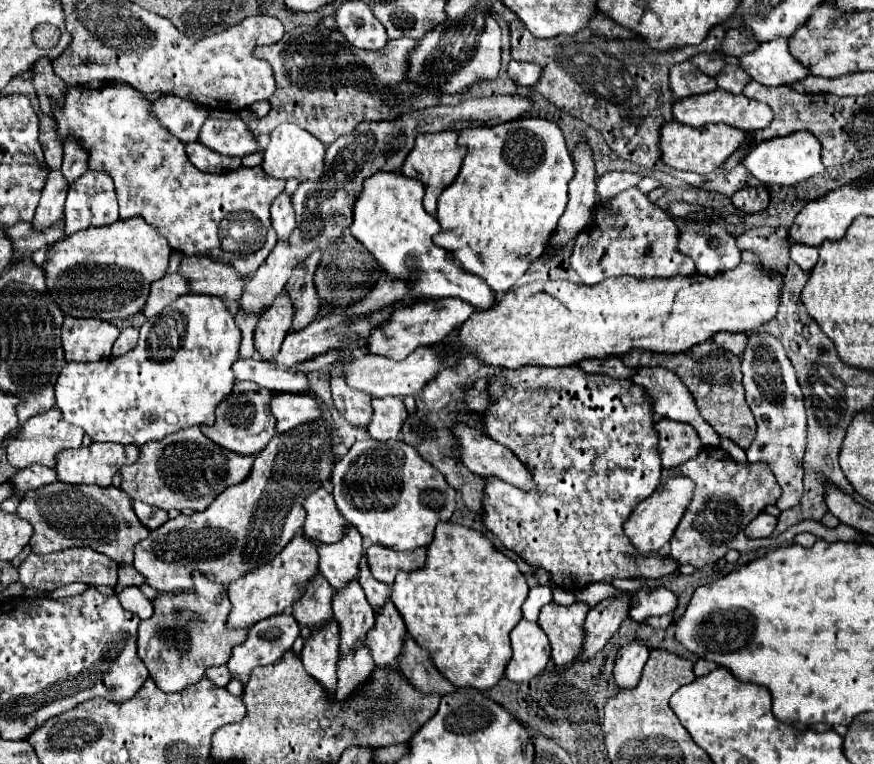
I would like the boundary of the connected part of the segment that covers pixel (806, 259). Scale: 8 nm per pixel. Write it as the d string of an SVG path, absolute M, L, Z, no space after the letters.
M792 245L790 247L790 257L794 259L794 263L800 269L812 271L812 267L816 265L816 259L818 259L818 249L816 247L806 247L806 245Z

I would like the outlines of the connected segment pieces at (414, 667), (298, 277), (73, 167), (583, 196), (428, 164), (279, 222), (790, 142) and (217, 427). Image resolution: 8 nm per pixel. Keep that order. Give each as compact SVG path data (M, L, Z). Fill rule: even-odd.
M406 635L404 639L404 649L400 655L400 671L404 673L404 677L410 679L410 683L418 691L438 695L450 695L456 691L456 687L434 667L428 651L420 649L410 635Z
M314 251L312 255L308 255L308 259L300 261L294 269L292 269L292 277L286 283L286 291L292 299L292 307L294 307L294 319L292 319L292 327L290 331L300 331L304 327L308 327L308 323L316 321L320 317L320 299L314 291L314 271L320 263L320 251Z
M68 141L64 145L64 161L62 161L62 175L68 185L72 185L80 175L86 171L86 153L78 147L76 141Z
M586 143L576 145L574 163L576 175L570 183L570 201L556 231L552 233L552 239L548 241L548 251L544 251L544 257L550 257L554 251L572 241L588 225L592 209L596 207L596 169L592 149Z
M456 131L424 133L424 135L416 137L416 145L408 153L408 157L406 157L404 165L402 165L402 173L406 177L416 177L418 181L424 183L424 189L426 189L424 209L430 215L436 215L436 201L440 197L440 191L444 191L444 187L448 187L452 183L452 179L456 179L464 155L466 155L466 149L458 145L458 133Z
M286 193L276 197L270 211L272 211L272 227L278 235L278 241L288 241L294 229L294 209L290 197Z
M796 131L792 135L776 137L758 143L752 147L752 151L744 157L742 165L762 183L766 185L796 185L816 173L824 171L824 165L820 161L820 141L810 131Z
M236 381L232 395L216 407L216 423L212 427L204 427L202 433L208 439L212 439L216 445L232 453L256 455L276 435L276 419L270 413L270 397L272 397L272 391L252 381Z

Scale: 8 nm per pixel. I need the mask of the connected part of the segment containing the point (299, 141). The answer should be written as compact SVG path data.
M284 123L270 133L270 143L264 151L262 169L266 171L266 175L270 175L274 179L286 179L286 181L298 179L300 183L316 181L316 179L320 179L320 175L324 171L324 153L326 153L326 147L324 147L324 143L320 143L320 139L316 139L314 135L310 135L308 131L304 131L292 123Z

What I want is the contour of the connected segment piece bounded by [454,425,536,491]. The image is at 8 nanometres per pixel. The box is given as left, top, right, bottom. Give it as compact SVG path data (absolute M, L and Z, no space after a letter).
M458 425L454 433L462 445L462 463L472 473L480 477L498 477L522 491L536 487L530 469L526 469L526 465L520 463L504 445L466 425Z

